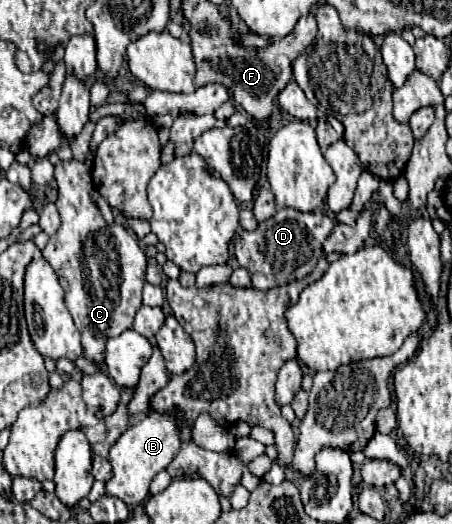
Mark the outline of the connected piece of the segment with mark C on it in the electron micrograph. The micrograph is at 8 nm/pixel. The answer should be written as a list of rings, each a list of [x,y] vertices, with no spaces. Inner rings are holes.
[[[72,158],[56,164],[54,178],[58,184],[56,208],[62,224],[58,232],[50,236],[42,254],[58,274],[58,280],[68,286],[66,306],[82,334],[86,358],[100,362],[104,360],[104,342],[132,328],[134,312],[142,306],[142,286],[146,282],[144,250],[124,226],[106,224],[90,198],[90,190],[94,186],[90,170],[80,160]]]

